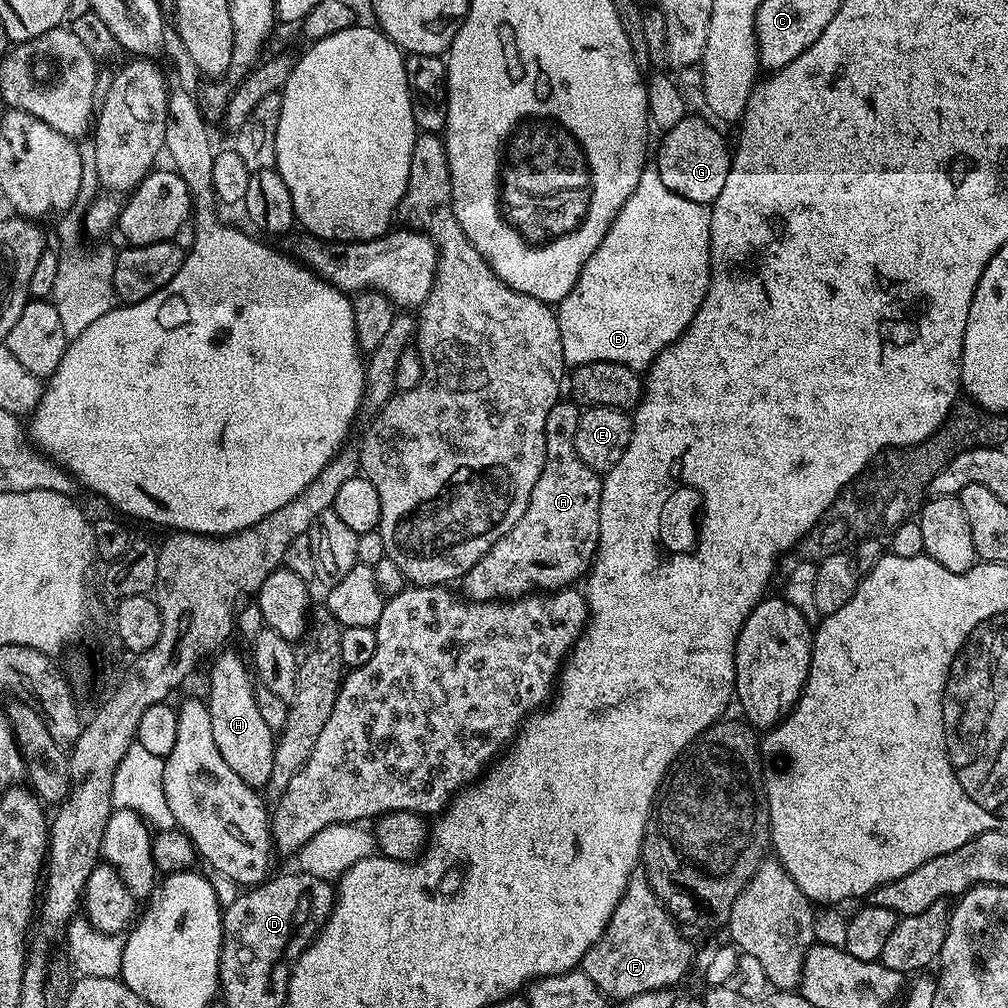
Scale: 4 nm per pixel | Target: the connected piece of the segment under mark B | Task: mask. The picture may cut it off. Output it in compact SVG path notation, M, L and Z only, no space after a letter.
M655 166L645 167L638 186L634 186L634 194L626 198L598 250L594 250L584 264L578 282L555 309L565 365L610 362L637 370L651 368L661 352L690 326L708 293L711 217L709 205L690 202L690 198L674 194L674 190L662 182L662 174L658 174Z

